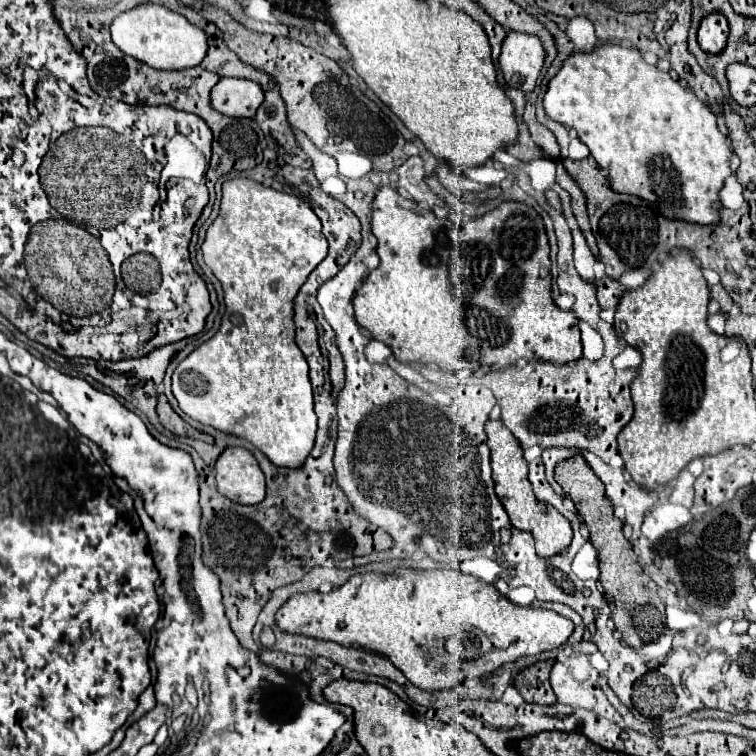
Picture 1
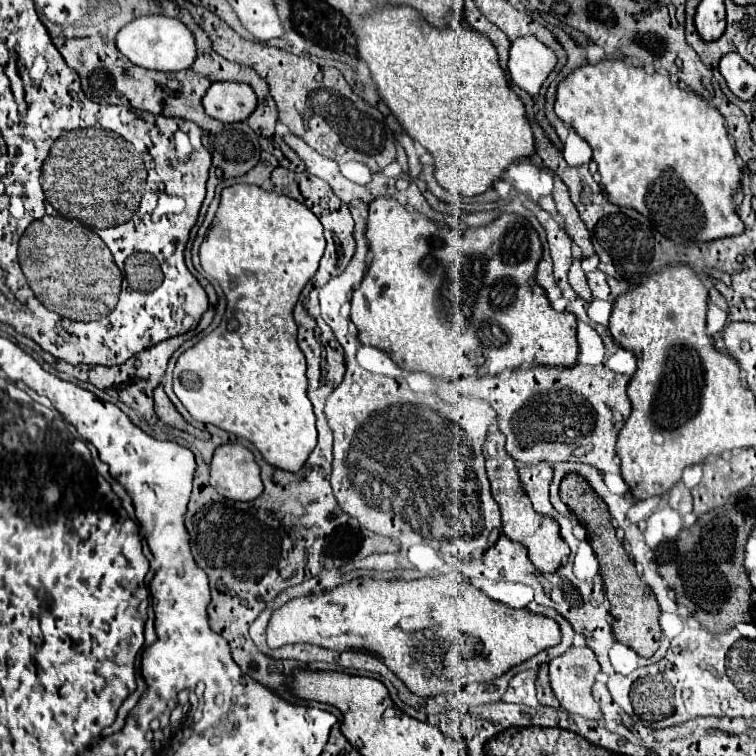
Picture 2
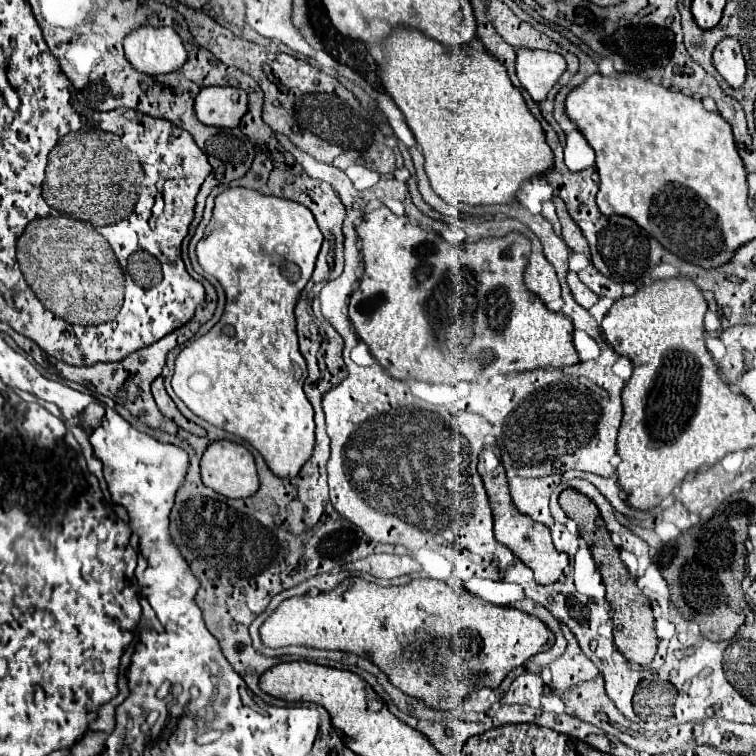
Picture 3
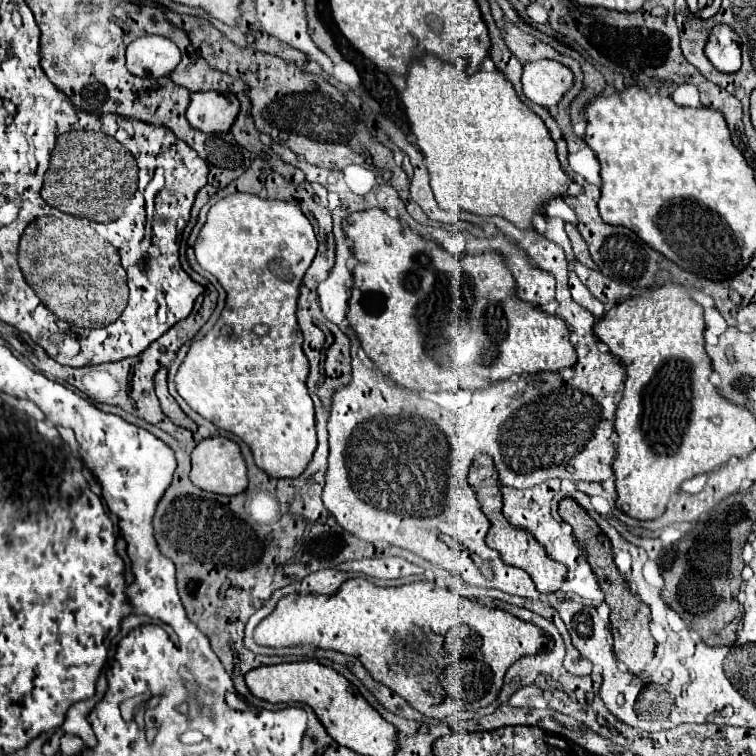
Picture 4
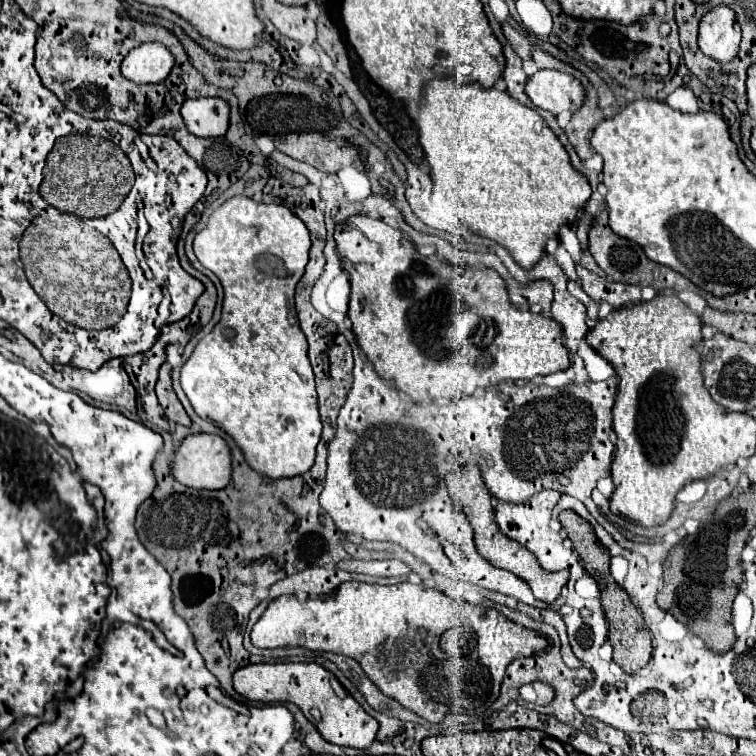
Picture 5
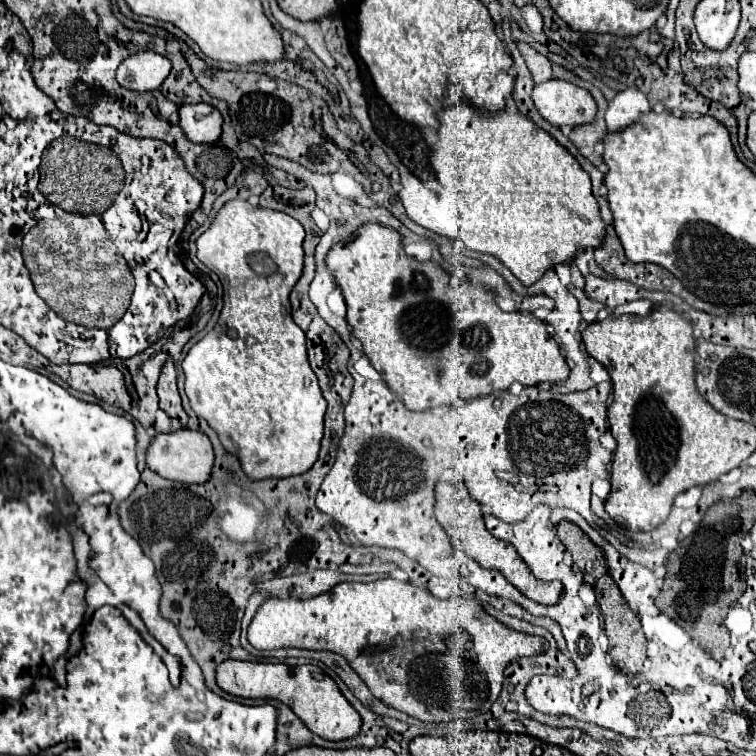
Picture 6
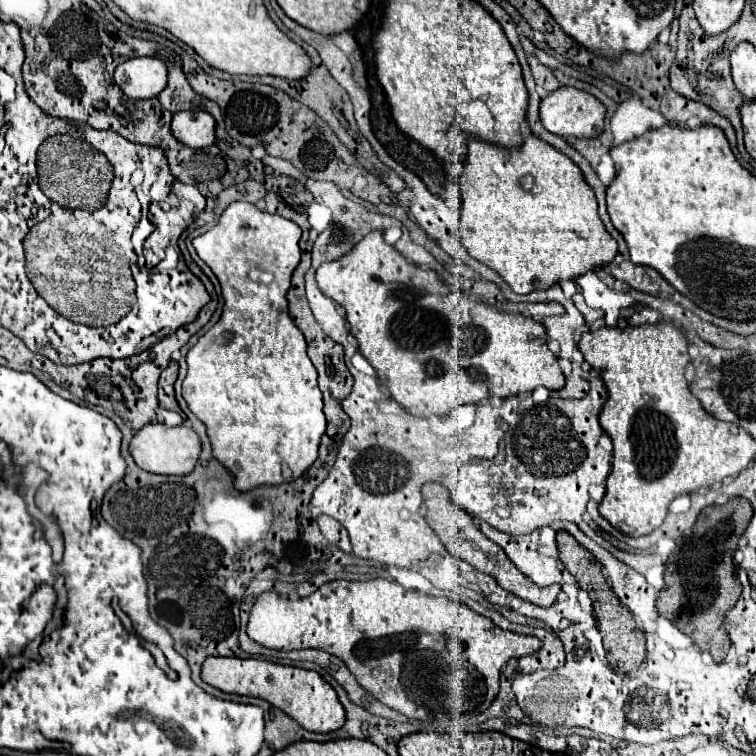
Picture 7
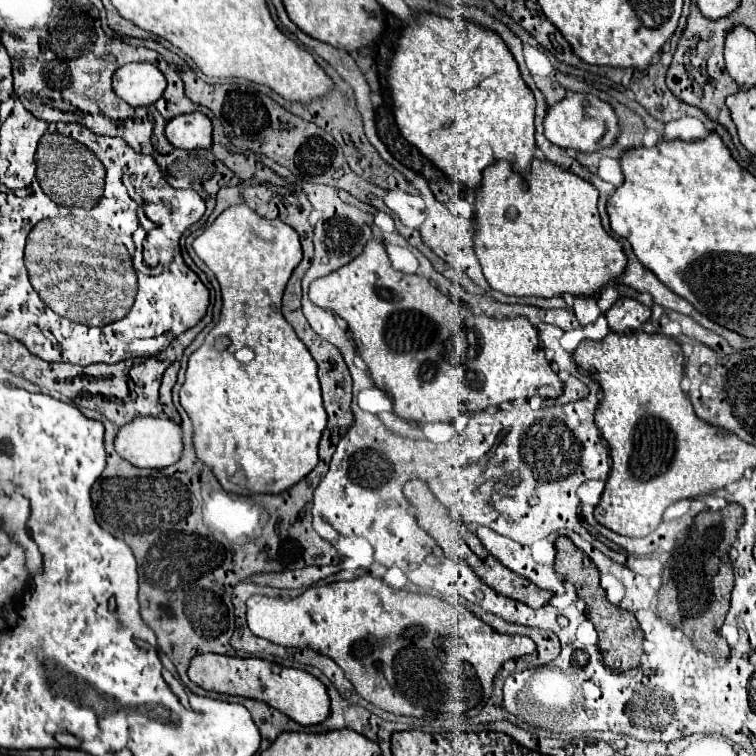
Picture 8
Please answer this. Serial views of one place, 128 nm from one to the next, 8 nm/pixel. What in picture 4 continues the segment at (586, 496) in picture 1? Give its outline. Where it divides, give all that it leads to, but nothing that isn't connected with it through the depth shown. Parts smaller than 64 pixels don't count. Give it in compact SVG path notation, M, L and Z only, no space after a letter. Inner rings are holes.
M562 498L558 504L558 514L564 522L568 522L574 530L576 540L580 542L580 546L586 550L588 562L592 566L592 572L596 574L602 592L606 594L606 604L610 606L610 630L614 636L614 654L620 662L624 662L624 666L628 668L628 672L638 674L644 670L646 664L650 664L650 660L654 658L654 650L656 650L656 642L648 630L648 622L650 622L650 608L632 594L628 582L620 576L616 564L614 564L614 556L612 556L612 546L610 540L606 540L606 534L598 528L598 524L588 516L588 512L578 506L578 502L574 498Z

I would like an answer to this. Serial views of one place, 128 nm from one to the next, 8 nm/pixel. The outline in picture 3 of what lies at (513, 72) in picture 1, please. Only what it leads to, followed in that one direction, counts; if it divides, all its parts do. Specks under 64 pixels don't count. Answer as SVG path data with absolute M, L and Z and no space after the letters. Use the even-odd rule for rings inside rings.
M518 48L516 76L534 102L542 102L546 98L564 70L566 60L556 52Z

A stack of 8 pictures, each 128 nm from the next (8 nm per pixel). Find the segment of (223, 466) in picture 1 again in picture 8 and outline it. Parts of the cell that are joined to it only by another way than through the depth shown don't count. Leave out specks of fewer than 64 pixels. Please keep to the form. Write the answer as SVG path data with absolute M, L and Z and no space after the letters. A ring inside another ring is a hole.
M140 416L120 428L114 440L114 448L124 460L128 460L138 468L168 468L170 464L176 464L182 458L182 452L184 452L182 428L170 418Z

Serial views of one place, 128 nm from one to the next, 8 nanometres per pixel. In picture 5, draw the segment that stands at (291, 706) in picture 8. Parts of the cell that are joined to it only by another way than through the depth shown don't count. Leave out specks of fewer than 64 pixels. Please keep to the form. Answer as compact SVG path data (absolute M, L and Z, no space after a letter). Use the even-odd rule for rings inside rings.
M284 662L284 664L250 664L234 672L234 690L248 700L256 702L294 702L302 708L304 716L320 730L320 734L338 746L366 750L376 740L378 720L372 718L350 694L338 696L330 686L334 674L316 662Z

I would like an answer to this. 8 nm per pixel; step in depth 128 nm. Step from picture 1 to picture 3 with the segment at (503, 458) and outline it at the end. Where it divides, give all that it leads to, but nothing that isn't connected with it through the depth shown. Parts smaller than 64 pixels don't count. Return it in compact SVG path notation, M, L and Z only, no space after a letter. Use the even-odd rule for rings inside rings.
M498 466L492 474L484 474L484 486L490 490L490 506L494 514L494 536L498 538L500 544L508 546L528 568L532 568L536 582L540 584L552 584L560 578L564 568L568 566L568 556L564 552L558 552L552 544L550 530L544 524L538 524L530 520L528 516L522 516L514 506L512 506L512 496L508 490L508 478L504 466Z

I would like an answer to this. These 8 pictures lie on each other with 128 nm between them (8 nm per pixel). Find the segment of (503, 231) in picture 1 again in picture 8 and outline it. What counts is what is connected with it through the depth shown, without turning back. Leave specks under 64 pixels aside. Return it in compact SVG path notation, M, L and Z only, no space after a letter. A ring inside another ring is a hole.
M368 240L362 254L350 264L314 280L308 294L314 304L346 320L374 384L390 394L394 412L400 418L418 424L452 422L460 412L480 412L502 402L512 402L522 394L530 394L530 398L539 394L548 399L562 394L562 380L546 360L538 330L526 316L498 320L486 314L474 314L468 306L444 296L428 278L394 270L380 240Z

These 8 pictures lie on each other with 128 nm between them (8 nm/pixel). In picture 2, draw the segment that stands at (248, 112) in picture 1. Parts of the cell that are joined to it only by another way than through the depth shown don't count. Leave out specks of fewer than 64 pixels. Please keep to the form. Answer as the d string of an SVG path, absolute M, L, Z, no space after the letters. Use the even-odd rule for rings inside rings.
M214 82L202 104L208 116L230 124L246 120L254 112L258 98L244 82Z

